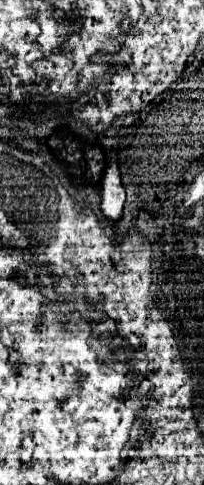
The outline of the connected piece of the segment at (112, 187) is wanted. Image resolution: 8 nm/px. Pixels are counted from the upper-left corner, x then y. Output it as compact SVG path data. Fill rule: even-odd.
M117 160L109 162L109 168L107 168L105 176L103 176L101 188L103 188L101 212L115 226L123 216L123 204L125 204L125 188L121 184L121 174L119 174Z

